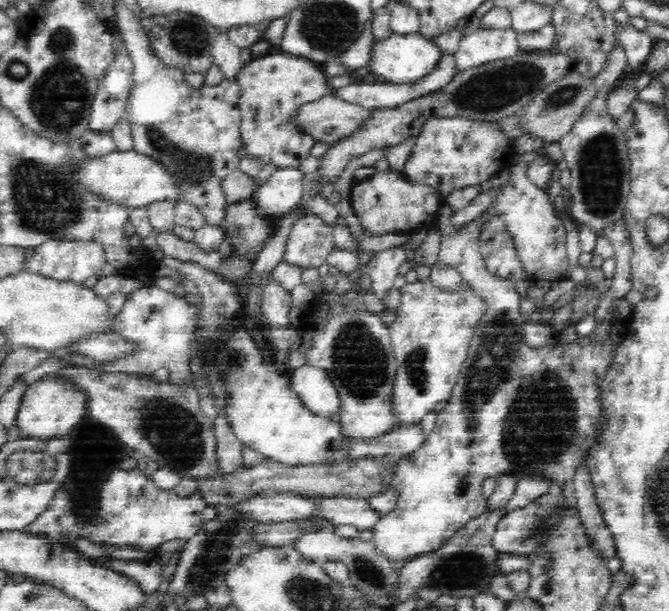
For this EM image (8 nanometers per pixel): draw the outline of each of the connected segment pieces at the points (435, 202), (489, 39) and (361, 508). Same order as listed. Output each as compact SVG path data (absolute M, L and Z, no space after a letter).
M389 167L378 170L366 178L354 178L348 191L354 217L370 238L382 238L386 234L412 236L424 230L439 227L444 208L451 206L447 195L438 187L420 179L410 179L406 171Z
M482 27L464 35L456 50L459 71L520 52L518 32L510 27Z
M322 497L322 508L316 513L330 515L336 519L336 524L352 525L359 531L371 530L386 516L384 511L372 506L368 499L340 497Z

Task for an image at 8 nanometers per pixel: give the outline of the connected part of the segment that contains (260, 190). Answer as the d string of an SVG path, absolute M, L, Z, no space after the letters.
M298 167L275 170L257 187L258 207L266 214L284 214L300 202L308 175Z

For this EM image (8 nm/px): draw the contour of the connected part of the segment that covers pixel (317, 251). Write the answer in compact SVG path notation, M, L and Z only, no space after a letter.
M310 214L294 224L288 236L284 258L301 269L318 268L326 263L333 247L332 227L318 214Z

